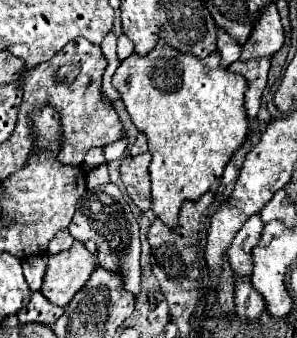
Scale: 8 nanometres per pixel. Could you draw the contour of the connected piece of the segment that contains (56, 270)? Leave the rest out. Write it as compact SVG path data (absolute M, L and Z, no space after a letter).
M80 241L62 253L48 255L46 275L42 283L42 295L58 305L66 307L70 299L86 285L96 267L96 257L86 251Z

